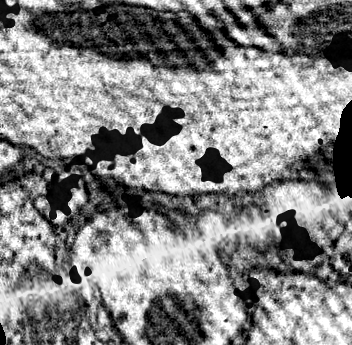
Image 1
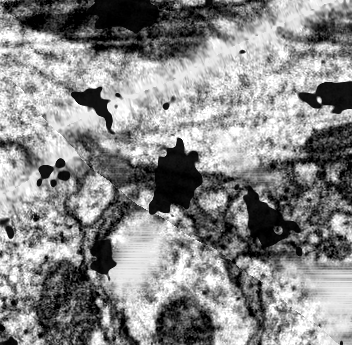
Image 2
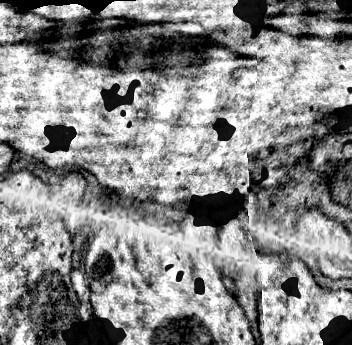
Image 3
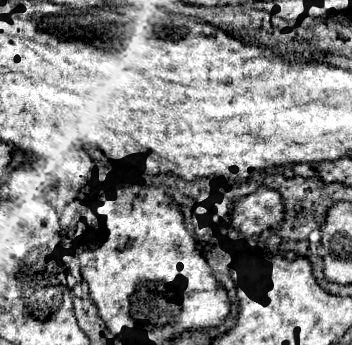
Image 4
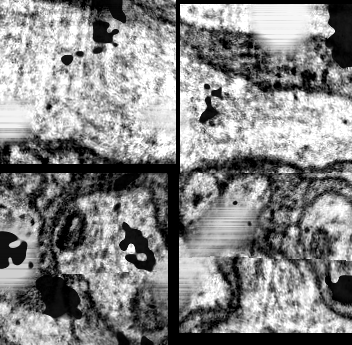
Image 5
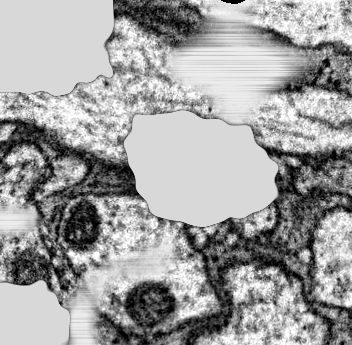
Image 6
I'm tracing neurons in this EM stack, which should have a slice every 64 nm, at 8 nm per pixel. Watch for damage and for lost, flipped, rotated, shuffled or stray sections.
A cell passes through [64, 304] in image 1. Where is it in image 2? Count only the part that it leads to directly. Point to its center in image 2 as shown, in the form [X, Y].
[45, 308]

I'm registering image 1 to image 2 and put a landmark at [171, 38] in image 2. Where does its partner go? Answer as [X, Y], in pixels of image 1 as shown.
[184, 49]

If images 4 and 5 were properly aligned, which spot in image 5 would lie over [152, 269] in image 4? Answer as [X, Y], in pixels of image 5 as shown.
[153, 277]

